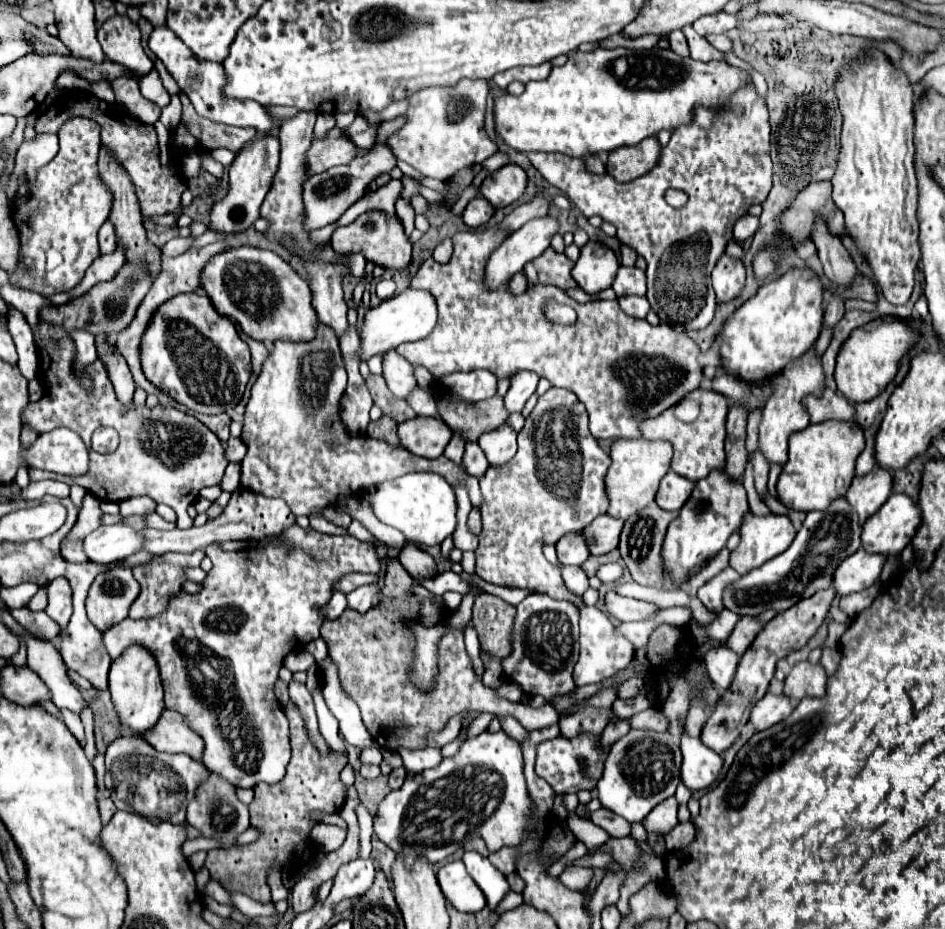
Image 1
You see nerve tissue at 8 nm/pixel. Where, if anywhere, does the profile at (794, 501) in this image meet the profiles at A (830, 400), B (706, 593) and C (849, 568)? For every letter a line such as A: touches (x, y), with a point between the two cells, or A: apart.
A: touches (832, 419)
B: apart
C: apart

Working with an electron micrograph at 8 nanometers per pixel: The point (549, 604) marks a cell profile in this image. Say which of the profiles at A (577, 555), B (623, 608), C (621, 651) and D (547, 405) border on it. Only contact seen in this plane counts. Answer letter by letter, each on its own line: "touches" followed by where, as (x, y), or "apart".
A: apart
B: apart
C: touches (579, 648)
D: touches (557, 599)

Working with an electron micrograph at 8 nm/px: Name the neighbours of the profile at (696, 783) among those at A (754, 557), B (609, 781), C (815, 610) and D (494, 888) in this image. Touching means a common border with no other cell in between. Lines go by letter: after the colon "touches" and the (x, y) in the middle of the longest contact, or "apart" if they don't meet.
A: apart
B: touches (680, 766)
C: touches (708, 746)
D: apart

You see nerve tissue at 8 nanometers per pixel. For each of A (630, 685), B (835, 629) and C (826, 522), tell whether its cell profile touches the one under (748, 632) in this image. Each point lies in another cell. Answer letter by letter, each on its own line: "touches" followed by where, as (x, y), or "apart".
A: apart
B: apart
C: touches (749, 614)

